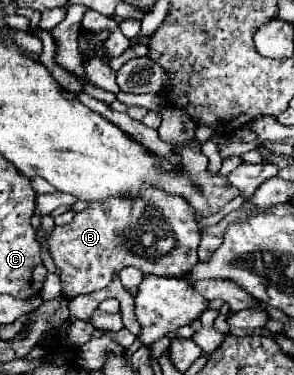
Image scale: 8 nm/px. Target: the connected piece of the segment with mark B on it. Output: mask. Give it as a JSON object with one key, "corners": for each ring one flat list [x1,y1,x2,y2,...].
{"corners":[[147,185,147,189,143,189,143,193,135,197,135,201,131,201,131,197,107,197,107,201,99,201,99,205,87,205,85,211,75,213,71,223,55,227,51,235,45,235,39,229,37,239,47,241,49,245,51,257,61,271,61,285,65,289,63,293,75,297,107,287,113,281,113,277,129,265,137,267,141,273,169,277,179,277,191,271,193,265,197,265,199,261,197,247,201,241,201,233,195,211,191,209,191,205,187,205,187,201,183,201,183,197,171,197,171,193,163,193,161,189,151,189,151,185]]}

